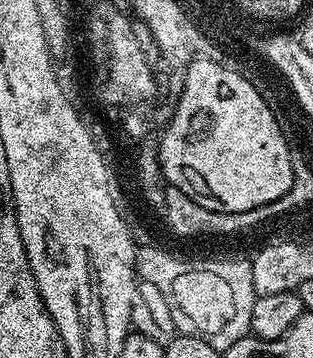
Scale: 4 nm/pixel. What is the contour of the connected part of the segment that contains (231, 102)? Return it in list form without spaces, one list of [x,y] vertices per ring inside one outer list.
[[[194,59],[187,69],[186,83],[180,93],[174,115],[171,117],[170,122],[161,128],[160,136],[162,135],[162,140],[159,141],[158,148],[156,148],[159,165],[162,167],[161,178],[163,180],[167,179],[165,182],[169,186],[180,189],[180,193],[188,193],[188,197],[192,197],[192,201],[196,201],[196,205],[204,205],[204,209],[212,209],[216,213],[224,213],[225,215],[244,213],[253,207],[275,202],[288,193],[293,181],[293,165],[290,156],[291,144],[286,144],[286,135],[282,132],[282,127],[278,124],[273,109],[266,104],[265,97],[238,71],[240,70],[235,69],[233,66],[217,64],[215,61]]]

